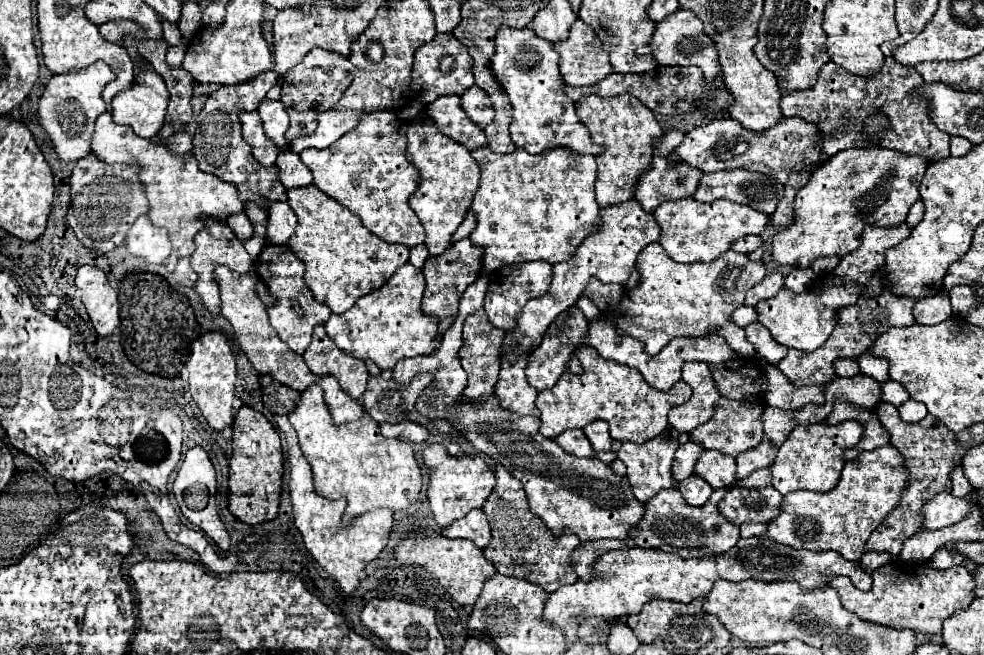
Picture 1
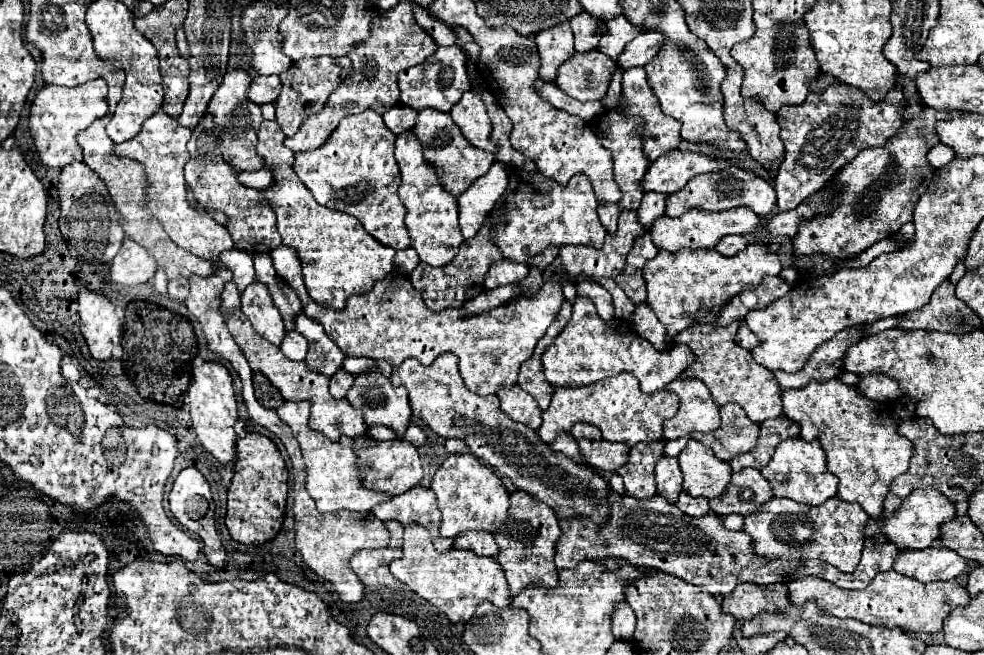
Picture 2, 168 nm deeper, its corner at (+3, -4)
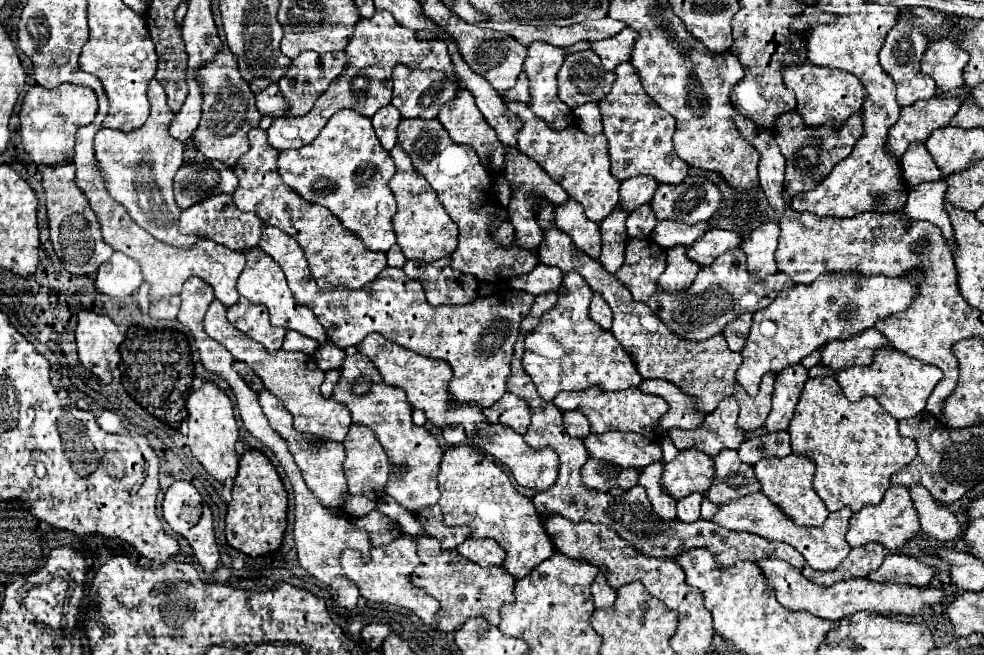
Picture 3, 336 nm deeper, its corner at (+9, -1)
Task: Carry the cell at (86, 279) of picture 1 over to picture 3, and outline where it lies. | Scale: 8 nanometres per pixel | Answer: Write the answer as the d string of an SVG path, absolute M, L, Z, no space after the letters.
M81 310L75 338L81 366L93 376L97 376L101 384L113 382L111 372L121 360L119 344L125 340L117 324L109 316L101 316L91 310Z

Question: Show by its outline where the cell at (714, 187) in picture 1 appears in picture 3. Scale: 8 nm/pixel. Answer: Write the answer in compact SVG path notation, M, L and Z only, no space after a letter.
M687 176L677 186L661 184L651 200L657 220L699 224L713 216L721 206L719 188L701 176Z

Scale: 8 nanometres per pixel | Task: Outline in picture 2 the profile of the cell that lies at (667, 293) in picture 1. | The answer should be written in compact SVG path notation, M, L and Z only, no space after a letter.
M755 243L749 245L745 251L723 257L715 249L711 251L659 251L653 259L649 259L643 267L643 277L647 283L647 305L651 311L655 311L657 319L667 327L667 345L671 345L671 339L697 323L697 313L709 311L711 315L719 315L723 307L741 291L757 287L757 283L765 275L779 275L781 261L775 253L769 253L765 245Z

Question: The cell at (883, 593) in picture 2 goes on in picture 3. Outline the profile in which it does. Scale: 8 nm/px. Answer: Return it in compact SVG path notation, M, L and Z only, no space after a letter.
M765 558L759 560L757 566L761 568L761 574L769 582L769 586L775 590L777 600L781 606L799 612L807 610L813 616L825 618L825 620L841 620L853 612L865 610L865 612L877 612L877 614L889 614L889 612L901 612L901 614L917 614L927 606L933 606L945 598L945 592L939 588L911 588L901 584L879 584L871 582L867 578L857 580L845 580L837 582L833 586L819 586L801 576L797 568L793 568L787 562L781 562L777 558Z

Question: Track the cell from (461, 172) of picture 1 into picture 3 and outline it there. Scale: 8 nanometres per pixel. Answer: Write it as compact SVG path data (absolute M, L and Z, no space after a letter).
M395 146L389 154L397 166L395 176L389 182L389 188L397 200L397 212L393 216L393 230L397 234L397 244L401 246L405 258L421 260L421 262L435 262L443 256L451 256L457 248L457 236L459 236L457 224L449 218L443 204L437 200L437 194L429 186L429 182L425 182L421 174L413 170L409 156L399 146Z

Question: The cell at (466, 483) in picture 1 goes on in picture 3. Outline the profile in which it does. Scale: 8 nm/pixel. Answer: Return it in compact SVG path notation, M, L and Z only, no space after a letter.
M451 446L445 450L439 470L441 512L447 526L473 526L473 538L491 538L507 554L503 568L515 576L527 576L535 566L555 554L555 548L543 528L531 498L515 490L499 464L489 460L473 446Z

